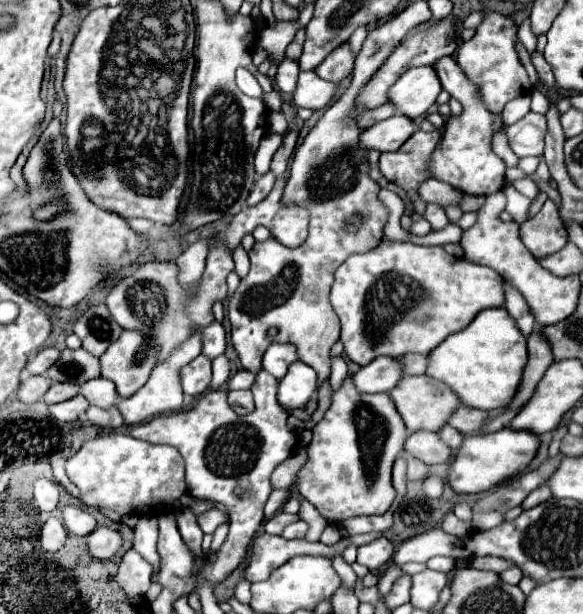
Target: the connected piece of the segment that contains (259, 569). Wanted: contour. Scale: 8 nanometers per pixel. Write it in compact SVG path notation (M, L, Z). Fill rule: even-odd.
M261 533L251 543L251 557L249 557L249 563L245 567L245 579L249 583L265 581L271 575L273 569L281 567L283 563L287 563L287 559L291 559L295 555L305 555L305 553L309 553L309 555L325 555L325 557L341 555L343 549L349 543L355 543L359 547L359 545L363 545L367 541L373 541L375 537L379 537L379 533L345 537L339 543L329 547L329 545L323 545L321 541L311 543L307 539L285 539L285 537L279 537L279 535Z

